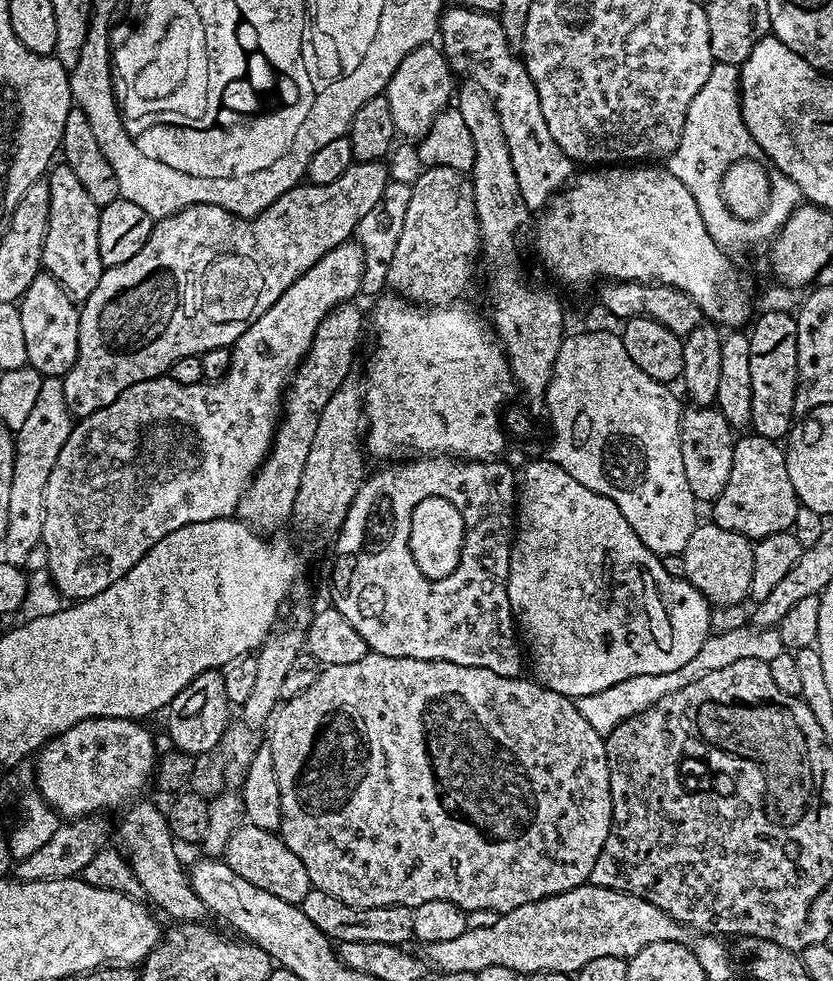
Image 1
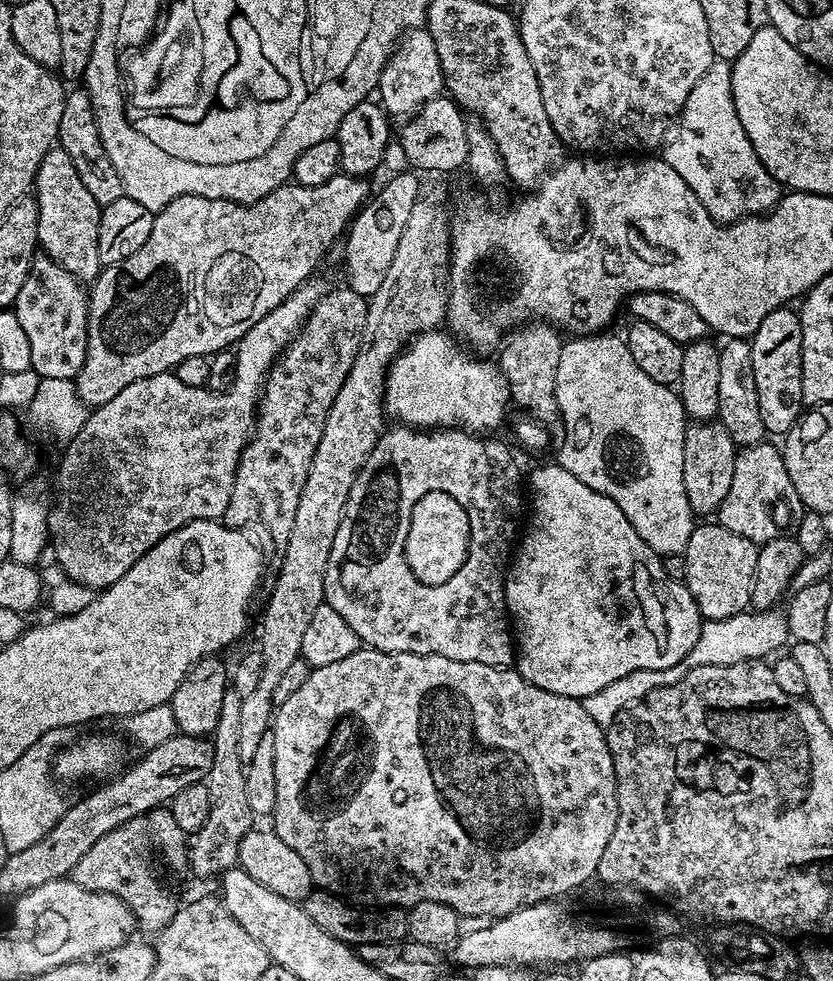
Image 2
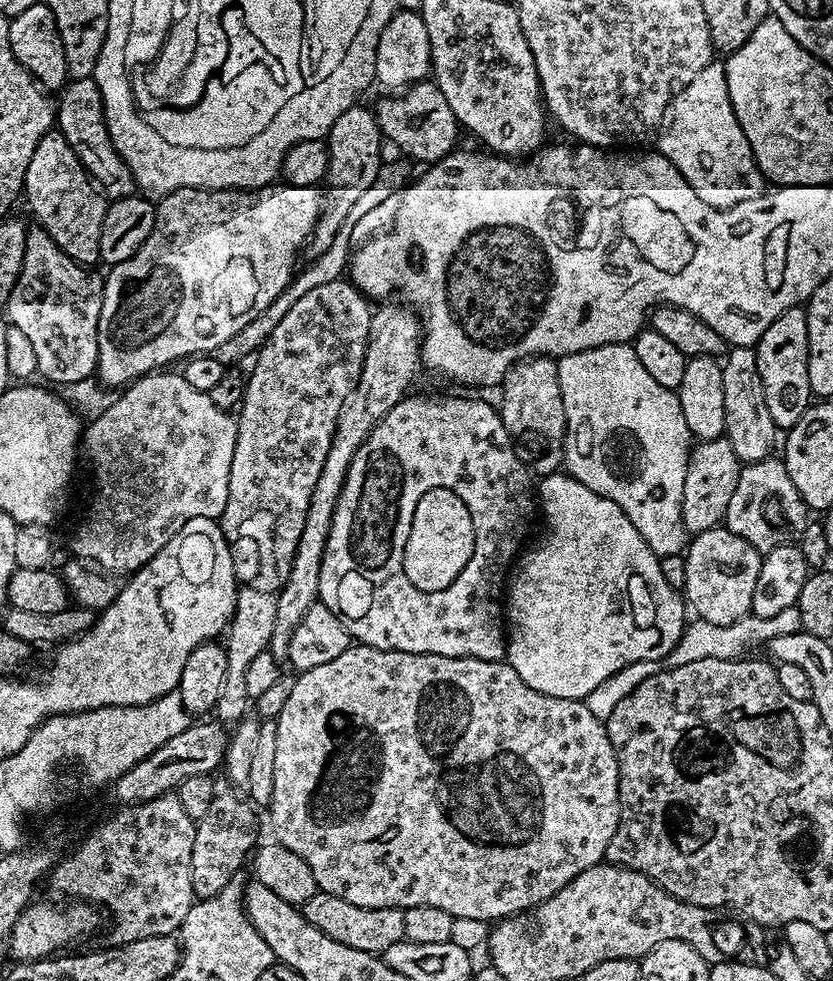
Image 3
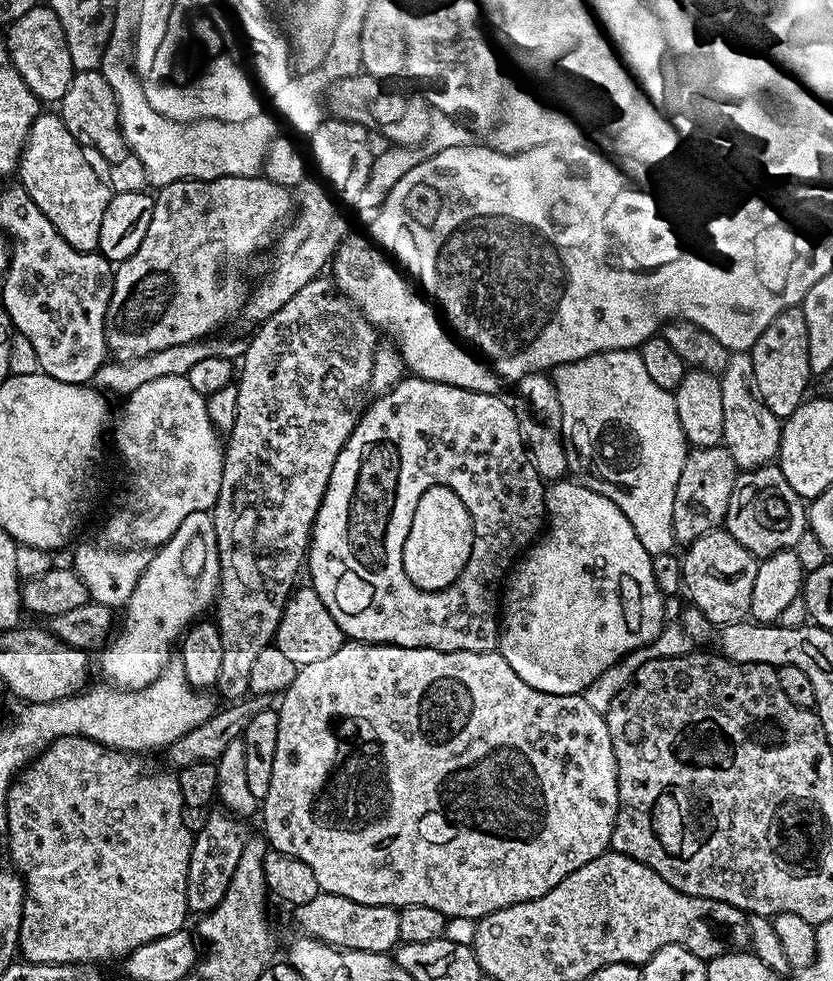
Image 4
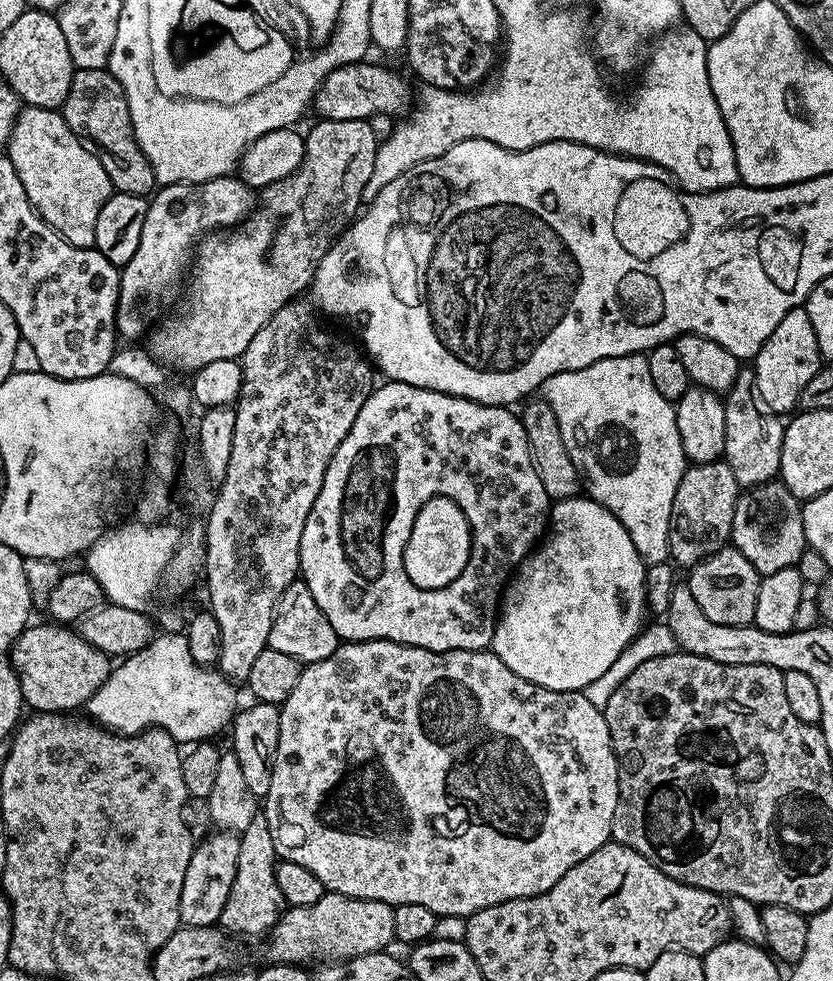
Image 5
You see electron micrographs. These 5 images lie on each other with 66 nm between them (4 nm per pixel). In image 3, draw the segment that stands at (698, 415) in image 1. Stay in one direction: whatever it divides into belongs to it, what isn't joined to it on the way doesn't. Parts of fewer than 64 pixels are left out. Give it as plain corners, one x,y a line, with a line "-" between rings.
727,438
699,441
689,451
686,482
682,486
682,522
685,533
705,532
723,521
730,506
730,498
734,495
734,486
738,486
741,467

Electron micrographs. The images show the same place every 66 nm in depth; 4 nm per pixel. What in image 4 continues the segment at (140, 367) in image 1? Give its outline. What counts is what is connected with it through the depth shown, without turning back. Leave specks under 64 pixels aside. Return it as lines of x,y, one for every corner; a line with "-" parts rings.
260,174
218,176
213,180
175,180
157,192
160,193
155,193
150,226
146,238
142,238
142,246
138,246
130,258
115,265
112,277
104,337
108,352
116,355
113,357
120,362
146,358
170,346
203,341
215,328
222,327
228,316
239,317
246,303
246,288
244,292
243,286
232,280
220,284
220,263
244,260
263,248
271,249
282,225
294,212
293,193

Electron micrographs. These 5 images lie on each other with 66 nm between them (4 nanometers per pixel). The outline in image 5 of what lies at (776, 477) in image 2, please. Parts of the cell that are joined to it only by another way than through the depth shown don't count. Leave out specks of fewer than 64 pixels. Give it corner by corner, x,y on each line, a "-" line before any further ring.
779,479
741,491
736,499
732,523
731,547
737,548
759,572
761,577
774,574
774,570
796,567
800,555
806,551
802,526
801,501

